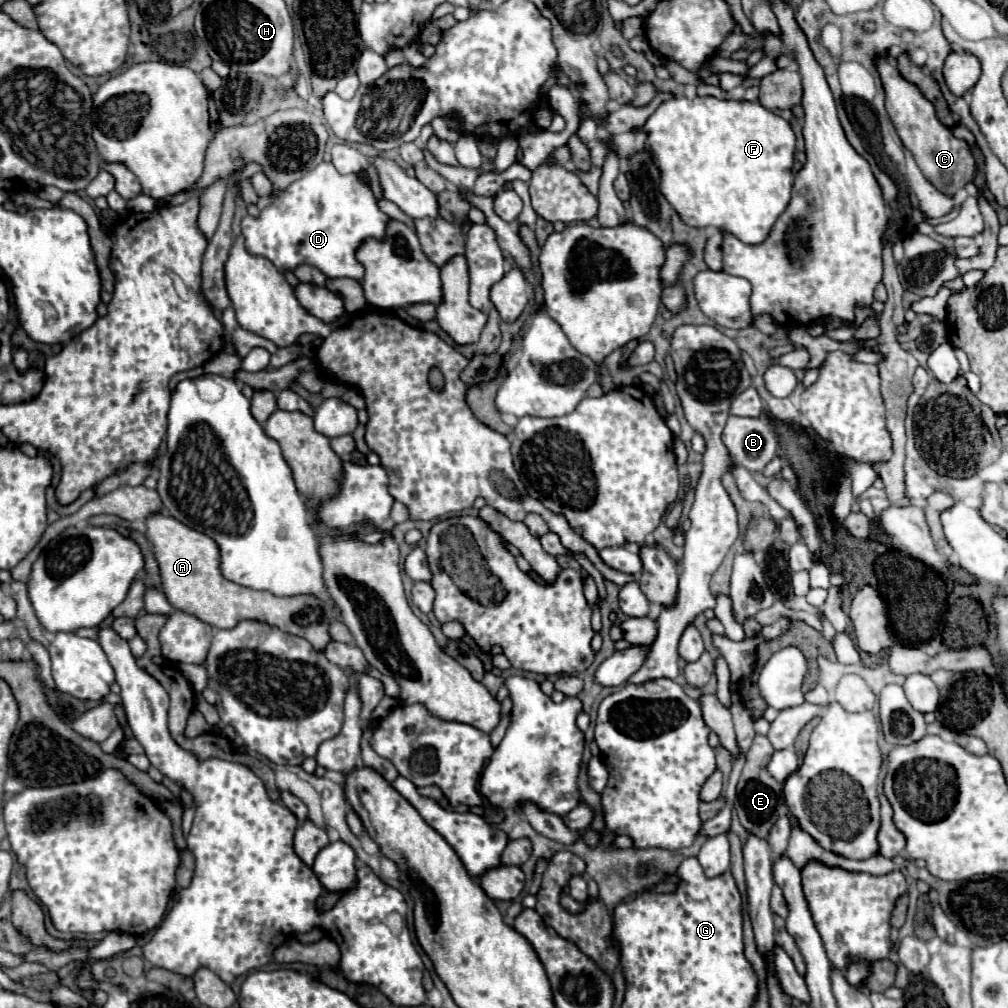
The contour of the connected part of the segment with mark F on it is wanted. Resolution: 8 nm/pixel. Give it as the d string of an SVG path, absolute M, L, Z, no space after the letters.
M674 97L674 99L664 101L656 109L656 113L646 121L642 131L648 135L646 137L648 153L652 155L652 161L656 163L656 167L660 169L660 193L668 199L668 203L676 209L676 213L680 215L680 219L686 225L690 225L690 227L716 227L716 229L722 229L726 233L736 235L744 243L760 243L766 239L770 227L774 225L778 215L786 209L786 205L790 201L790 193L792 193L792 181L794 181L792 165L794 165L796 137L794 137L794 131L792 131L788 121L784 121L780 115L774 115L772 111L768 111L758 101L752 103L752 101L734 101L734 99L716 99L716 97L694 97L694 99Z

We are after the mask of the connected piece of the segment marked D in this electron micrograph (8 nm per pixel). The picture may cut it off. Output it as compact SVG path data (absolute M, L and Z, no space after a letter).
M320 163L302 179L294 181L284 193L272 199L270 207L262 209L258 217L246 215L242 219L242 235L246 237L246 249L254 255L262 255L270 259L276 269L294 269L300 263L308 263L318 267L326 277L352 277L356 281L362 279L362 265L356 261L354 251L366 237L384 237L388 217L378 209L376 197L360 181L358 175L340 175L332 163Z

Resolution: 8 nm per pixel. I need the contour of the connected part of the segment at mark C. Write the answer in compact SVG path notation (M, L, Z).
M884 55L884 59L876 59L876 69L884 87L884 103L886 111L904 143L904 147L914 155L918 167L926 175L926 179L946 195L954 195L962 185L972 181L974 175L974 157L966 141L956 139L946 125L942 125L936 117L934 105L920 95L920 89L914 83L908 83L898 69L894 67L894 59Z

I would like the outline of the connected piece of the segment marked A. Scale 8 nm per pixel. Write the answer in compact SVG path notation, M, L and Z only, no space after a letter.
M160 513L152 515L148 517L146 527L146 537L154 545L156 561L160 567L162 591L174 605L174 609L196 615L216 629L232 629L240 619L268 623L272 627L288 631L290 635L308 639L308 643L312 643L316 651L326 651L328 643L332 641L328 627L336 621L332 605L316 599L316 595L278 597L268 591L248 589L224 579L220 571L220 547L216 545L216 541L172 517Z

